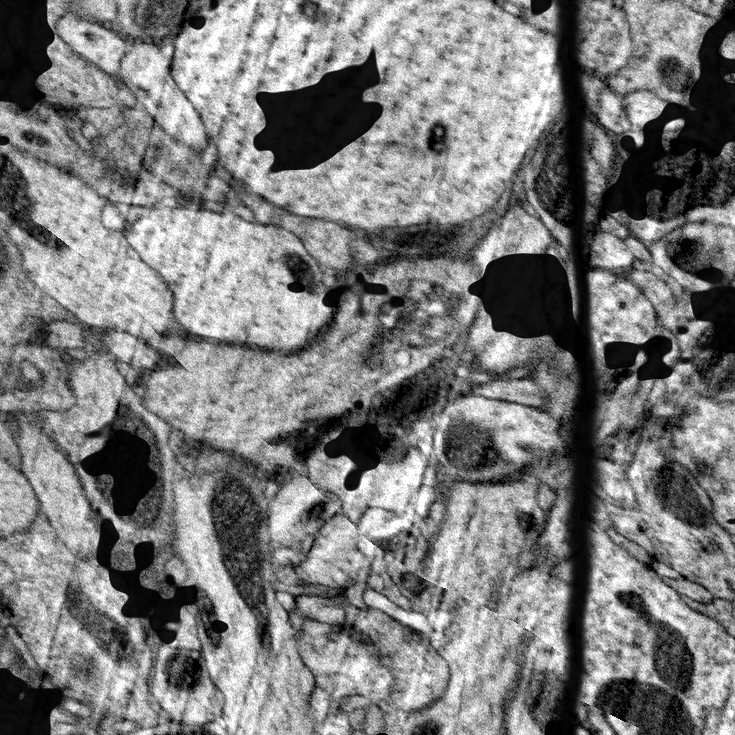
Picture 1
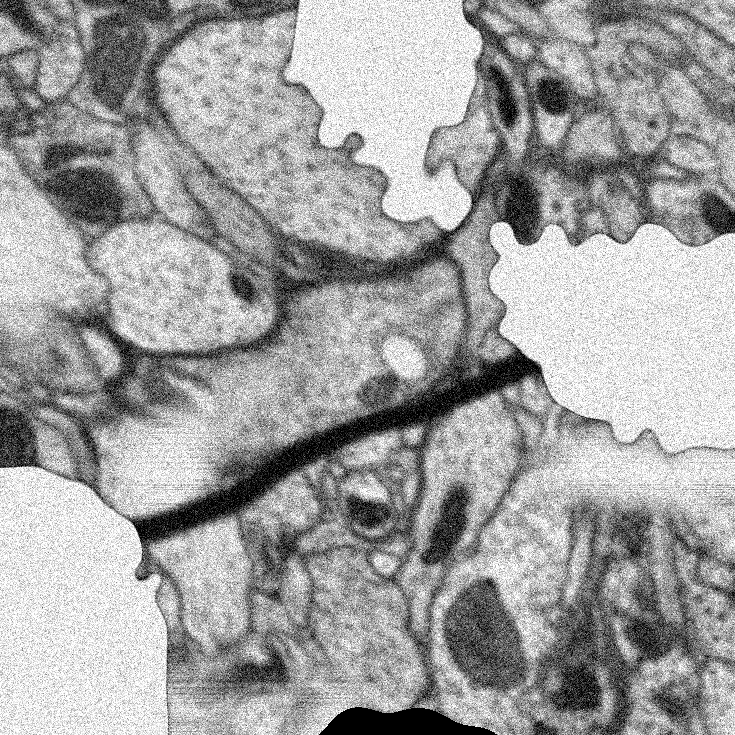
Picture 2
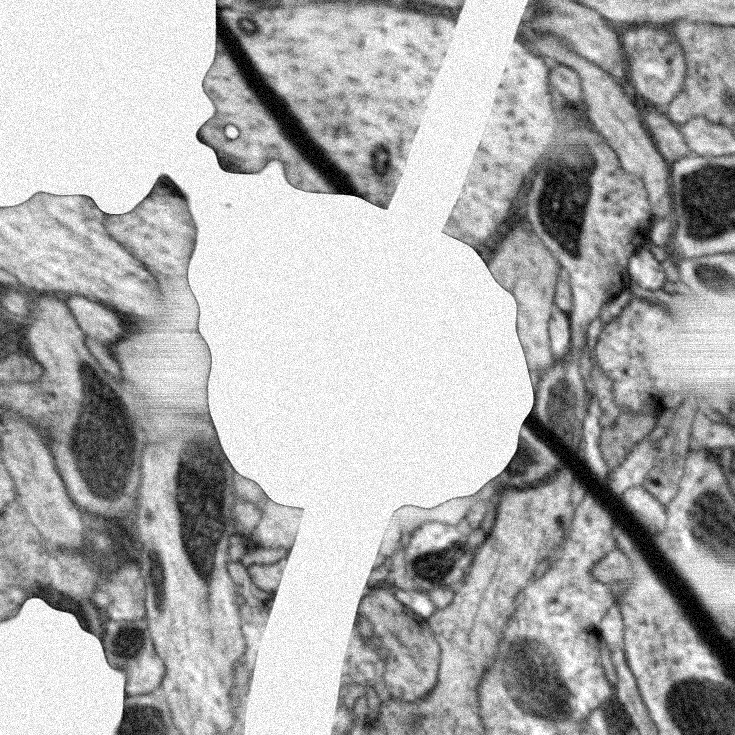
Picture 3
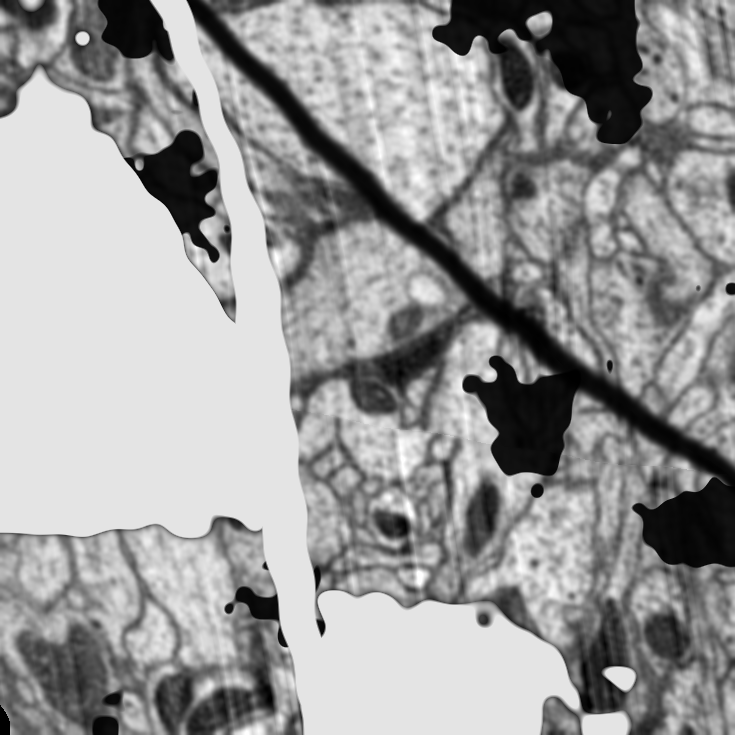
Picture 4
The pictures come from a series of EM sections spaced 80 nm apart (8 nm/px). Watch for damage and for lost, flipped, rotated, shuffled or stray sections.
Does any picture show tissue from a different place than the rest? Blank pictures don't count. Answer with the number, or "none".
none

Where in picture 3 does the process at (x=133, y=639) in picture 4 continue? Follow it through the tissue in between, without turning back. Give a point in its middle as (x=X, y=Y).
(x=129, y=657)

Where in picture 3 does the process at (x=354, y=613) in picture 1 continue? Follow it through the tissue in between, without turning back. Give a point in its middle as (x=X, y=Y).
(x=415, y=662)

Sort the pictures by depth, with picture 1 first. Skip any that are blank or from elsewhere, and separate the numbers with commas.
1, 3, 2, 4

